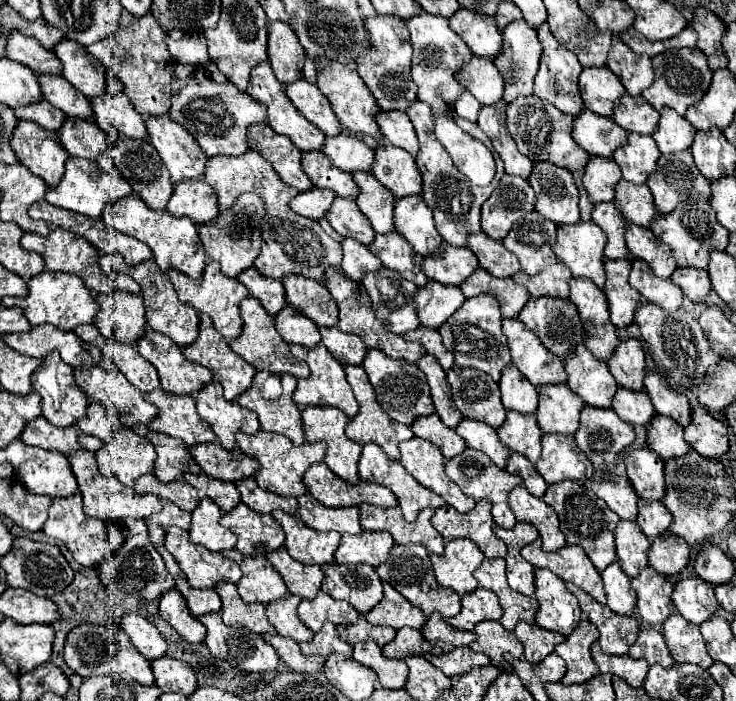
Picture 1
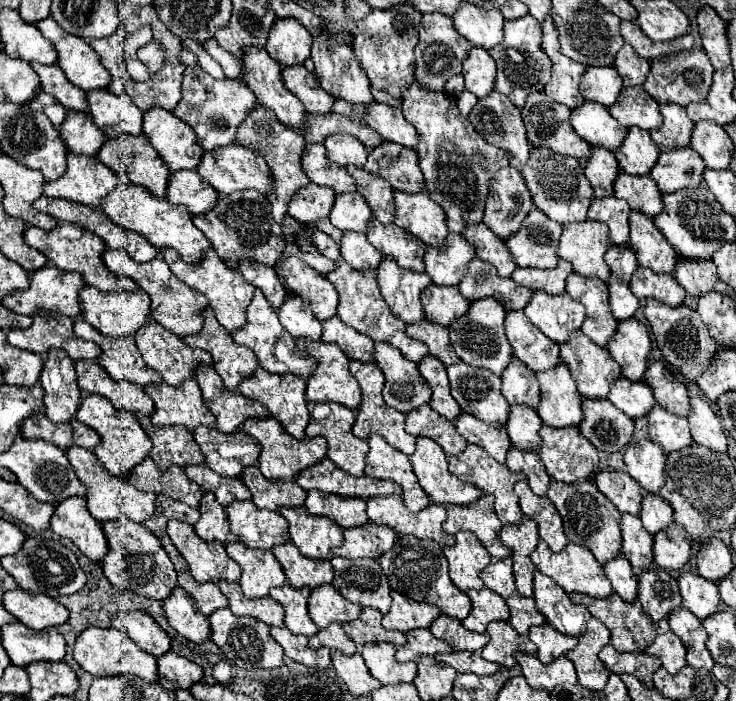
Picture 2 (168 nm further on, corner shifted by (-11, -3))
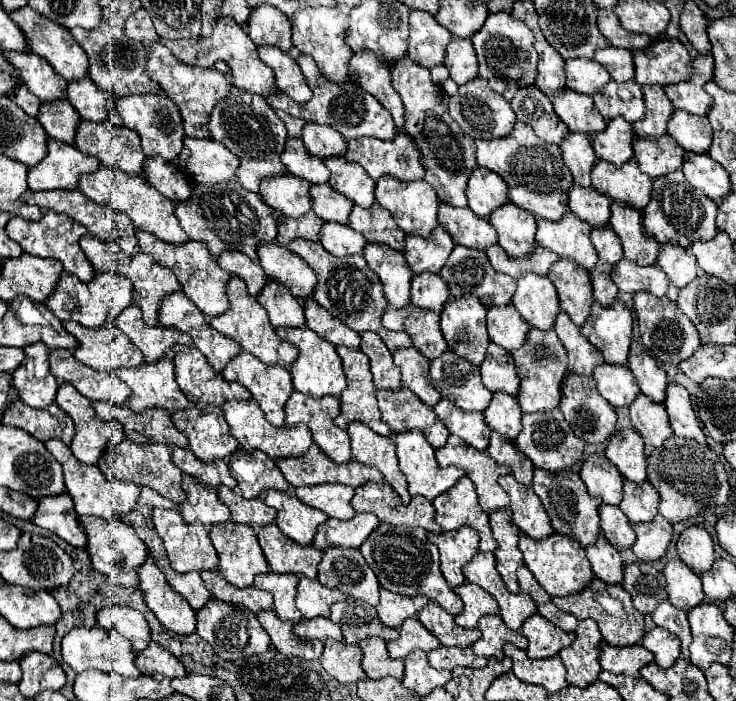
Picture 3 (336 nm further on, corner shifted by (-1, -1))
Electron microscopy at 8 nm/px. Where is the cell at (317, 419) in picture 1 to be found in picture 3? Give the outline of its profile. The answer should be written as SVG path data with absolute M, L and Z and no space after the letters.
M294 392L290 396L290 402L286 402L286 424L288 426L306 424L318 448L326 452L326 456L336 464L344 464L352 460L352 452L348 432L334 426L334 418L338 414L340 400L334 396L314 400L310 396Z

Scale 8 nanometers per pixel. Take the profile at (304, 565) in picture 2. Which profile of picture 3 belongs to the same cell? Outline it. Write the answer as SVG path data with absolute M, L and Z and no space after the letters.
M276 524L258 530L260 548L276 574L304 574L306 578L316 578L316 566L322 560L322 552L312 546L298 546L286 538Z

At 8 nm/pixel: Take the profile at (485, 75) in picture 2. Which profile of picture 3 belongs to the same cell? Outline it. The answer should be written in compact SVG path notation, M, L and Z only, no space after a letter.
M462 38L450 40L450 46L446 48L446 68L450 70L450 78L456 84L470 82L478 76L478 62L470 40Z

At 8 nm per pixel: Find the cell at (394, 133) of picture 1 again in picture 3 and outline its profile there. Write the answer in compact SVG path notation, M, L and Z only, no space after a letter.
M300 54L298 64L300 64L300 68L308 80L310 90L314 92L312 100L306 104L298 104L294 100L290 100L286 94L278 92L278 94L274 94L274 98L268 98L268 104L274 110L284 110L284 112L288 112L296 118L304 118L308 122L326 124L326 126L338 130L348 140L360 138L360 136L374 136L380 140L392 140L394 134L398 134L398 128L396 128L394 120L390 118L390 112L384 106L380 106L380 102L372 94L366 94L362 88L354 86L352 82L346 82L344 86L334 86L334 82L326 82L326 78L322 78L318 74L316 62L306 54Z

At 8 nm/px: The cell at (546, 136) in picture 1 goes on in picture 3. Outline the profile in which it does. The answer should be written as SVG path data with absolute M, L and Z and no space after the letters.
M534 84L518 90L512 100L512 110L522 124L530 124L534 134L548 144L562 144L562 140L570 134L564 122L554 112L554 106L548 96L544 96Z

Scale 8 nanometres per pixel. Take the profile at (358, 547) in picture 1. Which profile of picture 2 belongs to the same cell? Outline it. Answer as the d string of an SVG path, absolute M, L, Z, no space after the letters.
M366 522L364 526L344 530L344 544L332 548L332 556L342 558L378 558L396 542L396 532L384 524Z

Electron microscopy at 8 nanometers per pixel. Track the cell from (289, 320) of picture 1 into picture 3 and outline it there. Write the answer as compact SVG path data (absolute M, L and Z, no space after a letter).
M270 280L266 284L266 290L258 296L258 302L266 308L270 324L274 328L302 328L304 326L304 306L298 298L286 290L286 286Z

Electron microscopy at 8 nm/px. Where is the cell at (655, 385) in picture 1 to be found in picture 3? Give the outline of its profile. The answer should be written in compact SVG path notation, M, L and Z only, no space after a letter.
M634 342L630 348L628 368L636 376L642 394L646 394L648 398L652 398L658 404L664 404L666 388L668 388L668 376L662 370L662 366L658 366L656 360L638 342Z

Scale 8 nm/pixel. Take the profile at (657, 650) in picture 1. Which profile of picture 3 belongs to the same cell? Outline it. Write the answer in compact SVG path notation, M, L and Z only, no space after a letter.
M664 628L650 630L642 638L642 646L648 648L650 652L654 652L656 664L662 666L662 668L668 668L680 656L680 642L678 642L678 638L674 634L670 634L668 630L664 630Z

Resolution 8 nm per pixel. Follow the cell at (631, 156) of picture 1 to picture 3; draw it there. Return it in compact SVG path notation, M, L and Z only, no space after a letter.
M612 118L602 134L592 136L592 146L600 160L612 162L614 166L624 166L632 158L634 128L624 118Z

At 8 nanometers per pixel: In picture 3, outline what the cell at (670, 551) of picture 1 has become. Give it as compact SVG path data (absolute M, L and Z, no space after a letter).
M658 514L652 522L634 524L632 528L636 532L636 542L632 546L632 552L642 562L660 560L666 554L672 540L672 524L666 518Z

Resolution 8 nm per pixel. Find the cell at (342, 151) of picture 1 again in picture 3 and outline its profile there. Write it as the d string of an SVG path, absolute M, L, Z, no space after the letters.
M308 122L302 130L302 142L308 148L310 154L326 160L332 156L344 156L348 146L346 146L346 138L342 138L342 134L338 134L336 130L332 130L330 126L322 126L322 124L312 124Z

